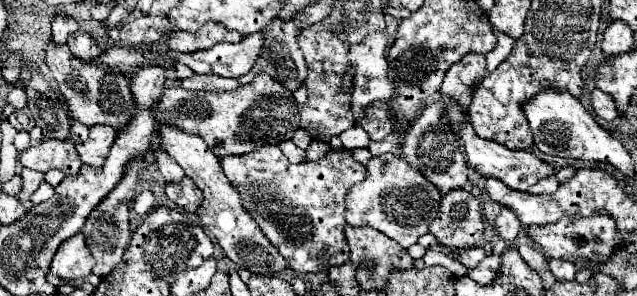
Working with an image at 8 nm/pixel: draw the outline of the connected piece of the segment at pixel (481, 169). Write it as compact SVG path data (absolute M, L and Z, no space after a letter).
M461 122L461 130L459 130L459 136L465 144L465 152L467 152L467 164L477 170L481 176L485 178L497 178L501 182L505 182L509 188L513 190L527 190L529 186L533 186L535 182L539 182L541 178L547 178L547 176L555 176L555 172L559 170L557 166L549 164L549 162L543 162L541 158L537 158L533 152L529 150L509 150L507 146L501 146L501 144L495 144L491 140L483 140L479 138L471 124L469 122Z

